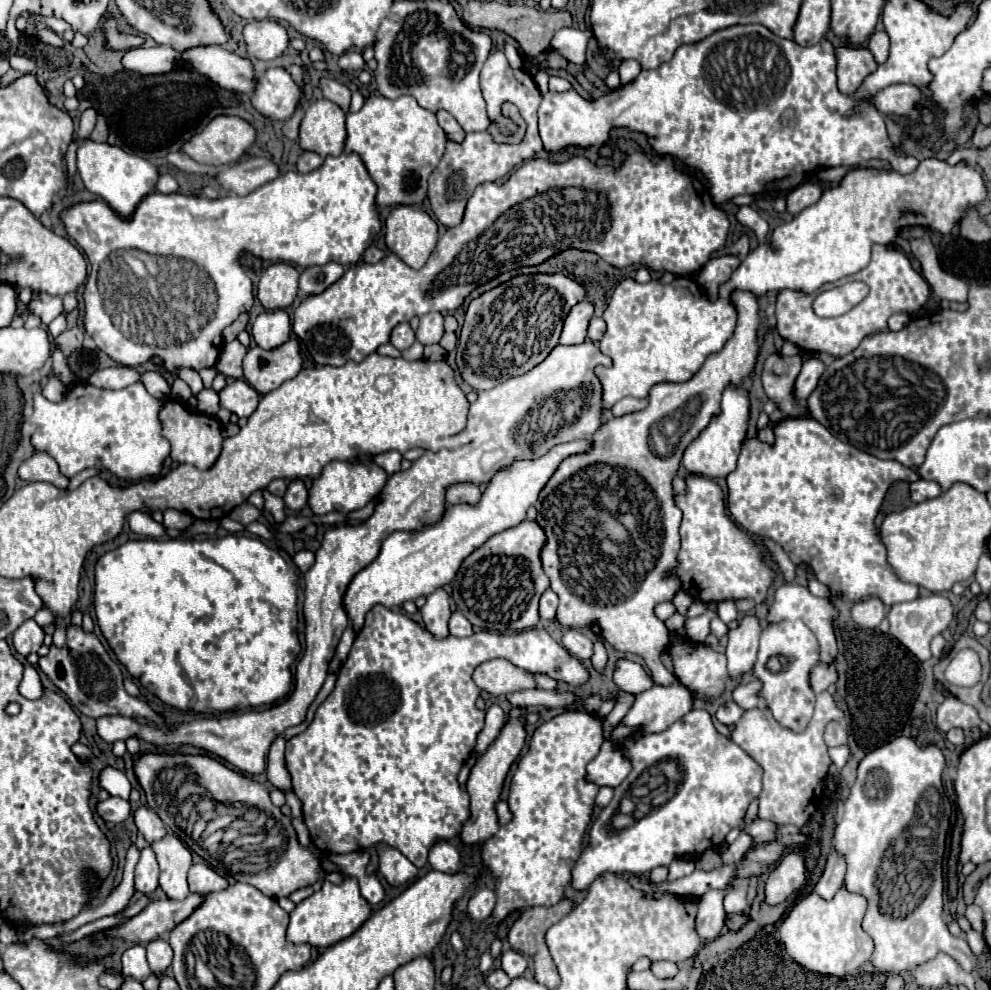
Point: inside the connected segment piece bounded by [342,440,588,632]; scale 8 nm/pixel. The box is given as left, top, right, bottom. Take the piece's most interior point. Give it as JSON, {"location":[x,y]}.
{"location":[411,564]}

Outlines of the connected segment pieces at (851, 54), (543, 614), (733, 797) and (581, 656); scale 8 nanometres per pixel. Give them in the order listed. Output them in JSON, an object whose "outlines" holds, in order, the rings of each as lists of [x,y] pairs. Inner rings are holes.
{"outlines":[[[[842,44],[836,48],[838,62],[838,86],[842,86],[844,94],[852,94],[860,82],[876,70],[876,60],[872,52],[864,46],[848,46]]],[[[548,588],[540,598],[540,618],[554,620],[556,608],[558,608],[558,596]]],[[[692,710],[668,730],[638,738],[630,746],[628,758],[632,772],[614,790],[612,802],[600,812],[590,830],[590,844],[572,872],[576,890],[588,888],[604,872],[648,874],[656,866],[668,866],[674,856],[700,856],[706,848],[722,844],[726,834],[744,822],[748,804],[762,790],[764,768],[732,738],[722,736],[706,710]],[[668,758],[676,760],[684,772],[678,786],[652,788],[640,780],[644,770]],[[616,816],[628,818],[630,826],[618,830],[614,826]]],[[[570,628],[564,632],[562,644],[578,660],[590,660],[594,654],[594,642],[592,642],[590,634],[576,630],[576,628]]]]}

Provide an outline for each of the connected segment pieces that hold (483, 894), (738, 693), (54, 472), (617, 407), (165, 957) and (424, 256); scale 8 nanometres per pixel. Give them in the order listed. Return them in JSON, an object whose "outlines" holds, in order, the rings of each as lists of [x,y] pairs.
{"outlines":[[[[478,888],[472,898],[468,900],[468,912],[470,912],[470,918],[476,920],[476,922],[482,922],[486,920],[492,910],[494,910],[494,904],[496,904],[496,894],[488,888]]],[[[750,680],[748,684],[740,684],[740,686],[736,686],[734,692],[732,692],[732,700],[734,700],[736,704],[740,704],[742,708],[746,708],[746,710],[756,708],[756,706],[760,706],[758,688],[760,688],[760,682],[754,682],[754,680]]],[[[34,452],[20,466],[18,476],[28,482],[50,482],[58,488],[68,488],[68,478],[60,472],[56,460],[48,452]]],[[[622,398],[620,402],[616,402],[610,408],[610,414],[612,416],[624,416],[624,414],[638,412],[638,410],[644,410],[644,408],[646,408],[646,400],[640,400],[640,398]]],[[[156,938],[156,940],[152,940],[152,942],[146,944],[146,950],[148,950],[148,964],[150,964],[152,972],[164,974],[164,970],[172,962],[172,948],[170,948],[168,940]]],[[[396,206],[386,218],[386,246],[404,264],[418,270],[430,258],[438,240],[436,222],[420,208]]]]}

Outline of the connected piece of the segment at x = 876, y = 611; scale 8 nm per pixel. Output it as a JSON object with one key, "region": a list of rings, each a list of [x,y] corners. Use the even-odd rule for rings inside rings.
{"region":[[[880,598],[860,600],[852,606],[852,618],[864,628],[876,628],[884,620],[884,616],[886,616],[886,610]]]}

